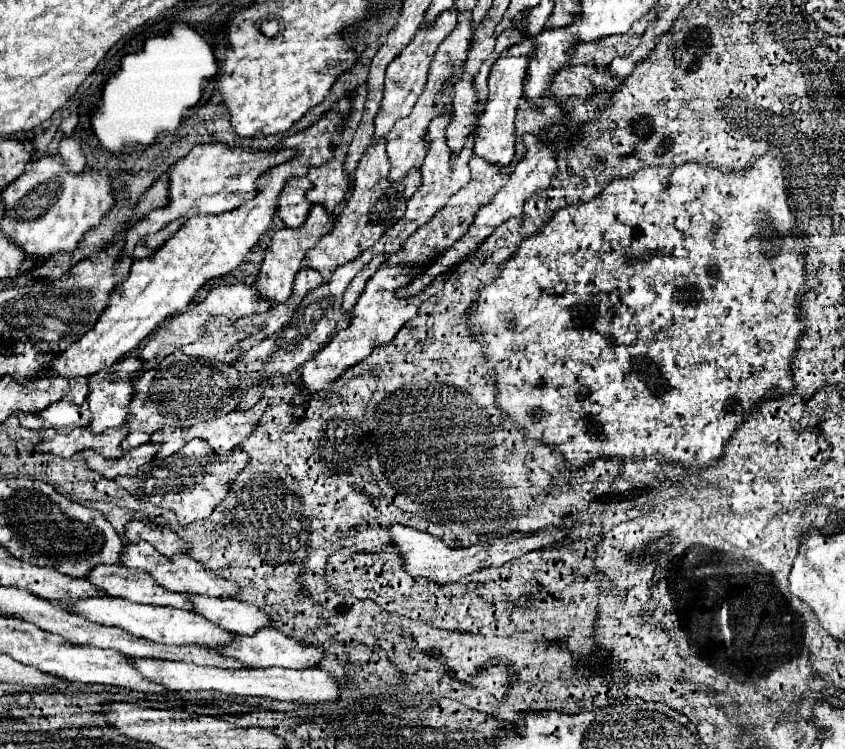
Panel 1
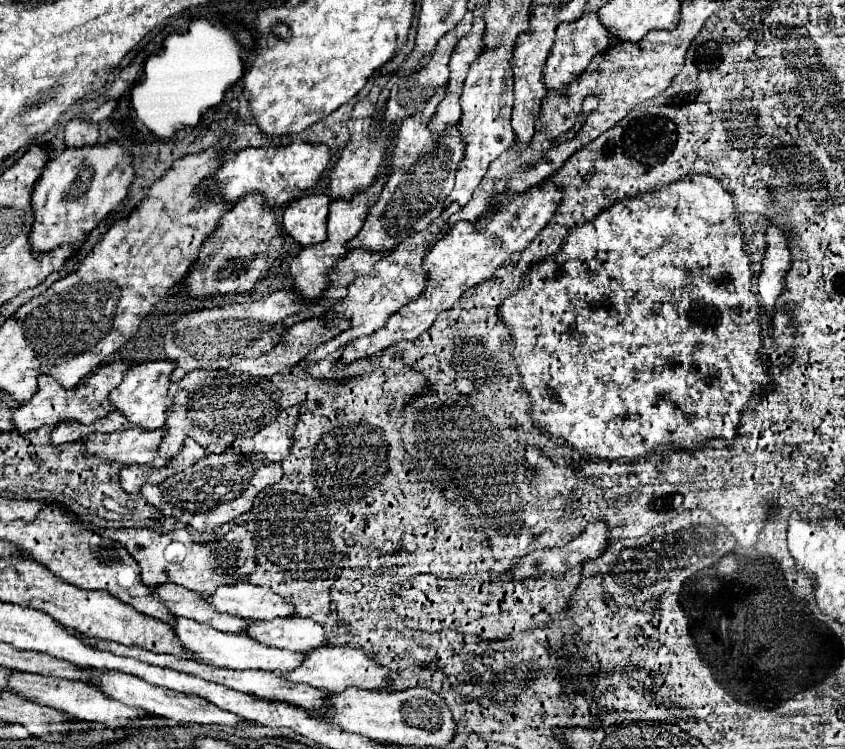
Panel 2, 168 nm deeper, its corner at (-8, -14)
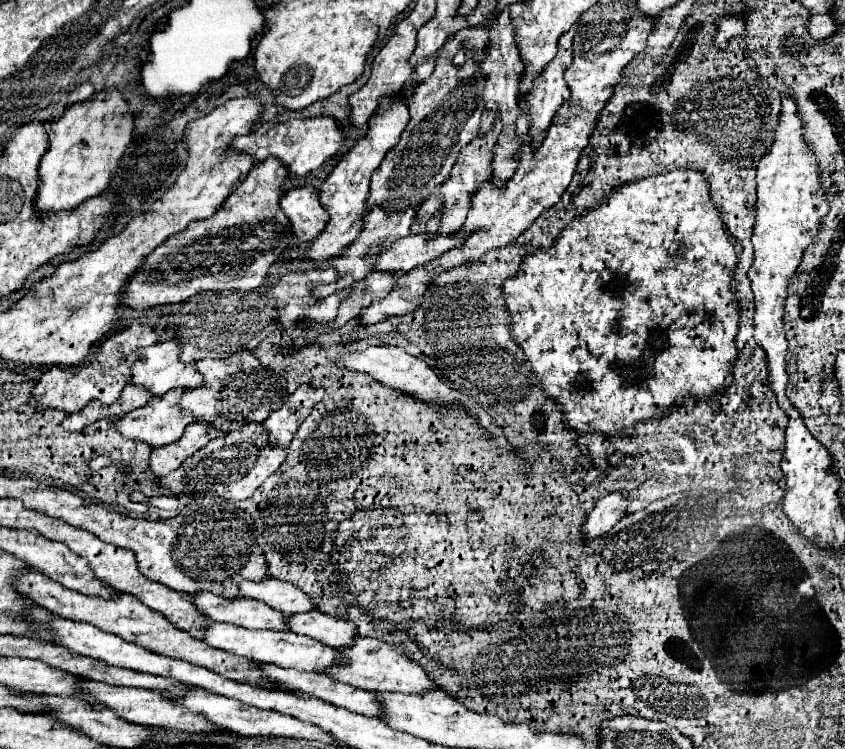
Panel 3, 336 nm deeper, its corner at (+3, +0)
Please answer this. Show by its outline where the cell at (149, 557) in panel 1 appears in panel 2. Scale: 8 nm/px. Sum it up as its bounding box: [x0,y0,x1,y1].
[207,583,295,621]

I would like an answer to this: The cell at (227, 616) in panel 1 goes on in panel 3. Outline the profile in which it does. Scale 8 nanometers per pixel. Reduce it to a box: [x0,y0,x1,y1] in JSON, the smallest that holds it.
[286,609,356,647]

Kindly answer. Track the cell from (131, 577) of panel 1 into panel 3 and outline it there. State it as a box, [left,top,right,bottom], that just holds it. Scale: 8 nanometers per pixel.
[188,593,284,631]

